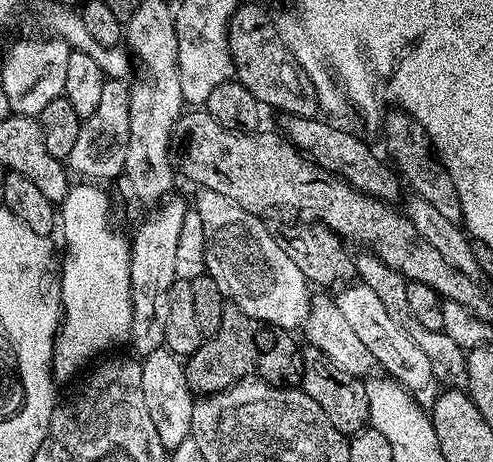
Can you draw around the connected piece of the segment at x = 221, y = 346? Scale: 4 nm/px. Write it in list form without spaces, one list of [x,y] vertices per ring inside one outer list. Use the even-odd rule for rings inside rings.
[[[223,303],[222,305],[222,321],[220,322],[220,330],[216,335],[209,337],[194,353],[185,361],[186,369],[186,385],[190,387],[190,391],[195,394],[213,394],[222,392],[235,383],[236,377],[239,375],[238,364],[243,368],[243,373],[254,374],[258,368],[258,355],[261,354],[264,359],[272,361],[271,372],[268,373],[269,379],[274,382],[290,382],[295,379],[296,374],[302,371],[302,353],[299,345],[294,342],[293,335],[278,334],[274,337],[276,329],[271,324],[266,324],[263,321],[258,321],[256,318],[249,317],[248,314],[242,313],[234,304]],[[282,356],[286,356],[286,360],[290,360],[290,364],[286,364],[286,368],[282,368]]]

